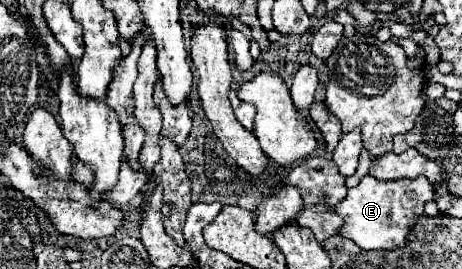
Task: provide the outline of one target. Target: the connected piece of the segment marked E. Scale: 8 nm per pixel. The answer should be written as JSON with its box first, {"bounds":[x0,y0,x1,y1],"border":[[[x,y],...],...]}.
{"bounds":[335,175,433,251],"border":[[[365,175],[359,185],[349,189],[347,197],[335,205],[335,213],[345,221],[337,233],[345,239],[351,239],[365,251],[403,247],[429,199],[433,199],[433,185],[425,177],[377,181],[375,177]]]}

